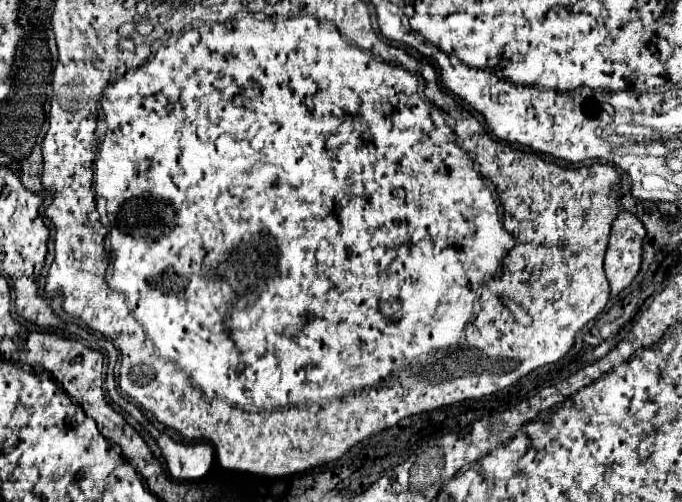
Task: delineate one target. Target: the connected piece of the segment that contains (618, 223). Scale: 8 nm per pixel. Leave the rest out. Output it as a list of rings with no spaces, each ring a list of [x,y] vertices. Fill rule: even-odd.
[[[626,210],[618,212],[616,220],[612,222],[610,244],[604,260],[604,272],[608,276],[612,296],[622,292],[626,286],[630,286],[630,282],[638,274],[644,236],[646,230],[634,214]]]

